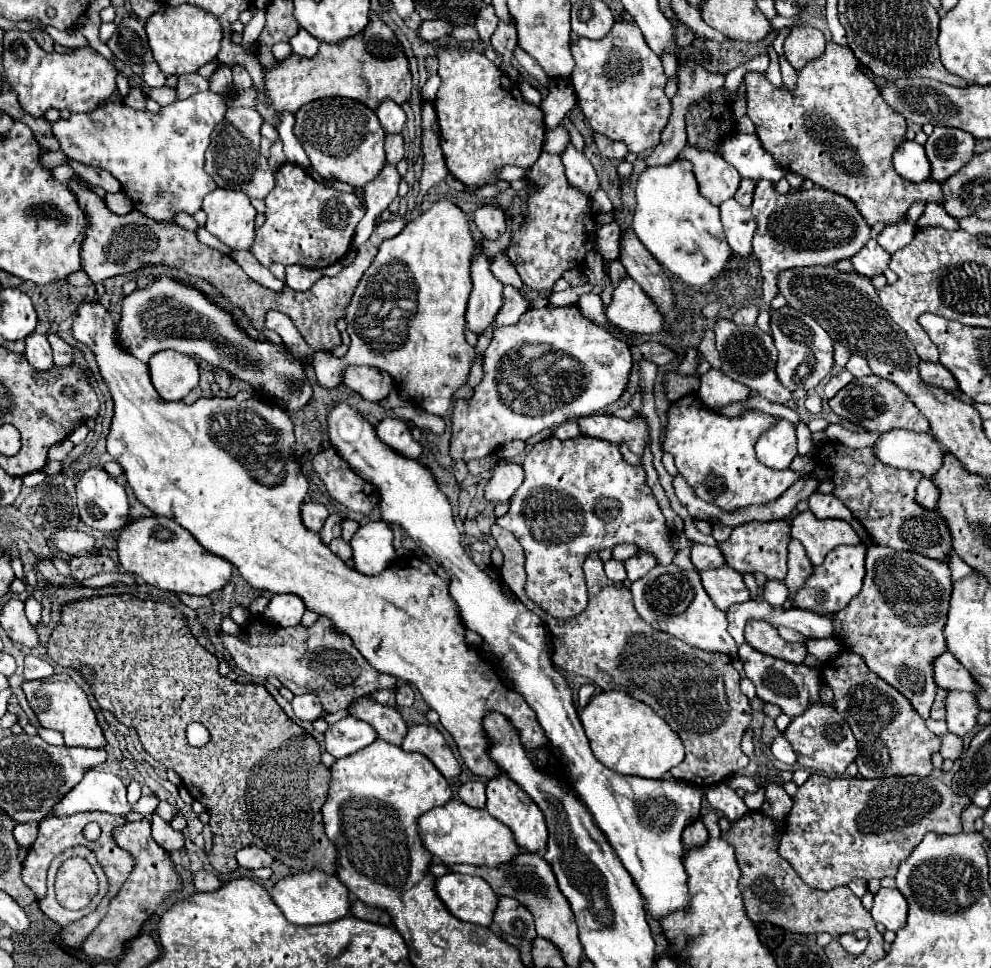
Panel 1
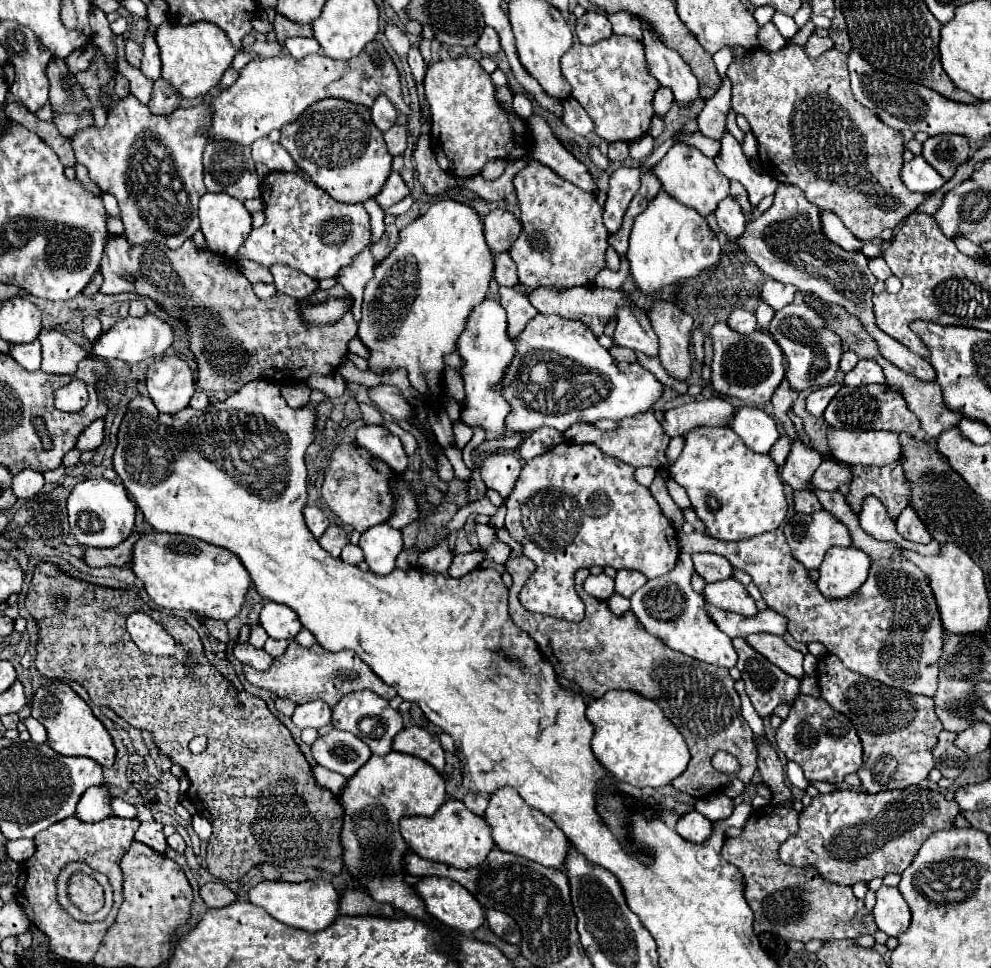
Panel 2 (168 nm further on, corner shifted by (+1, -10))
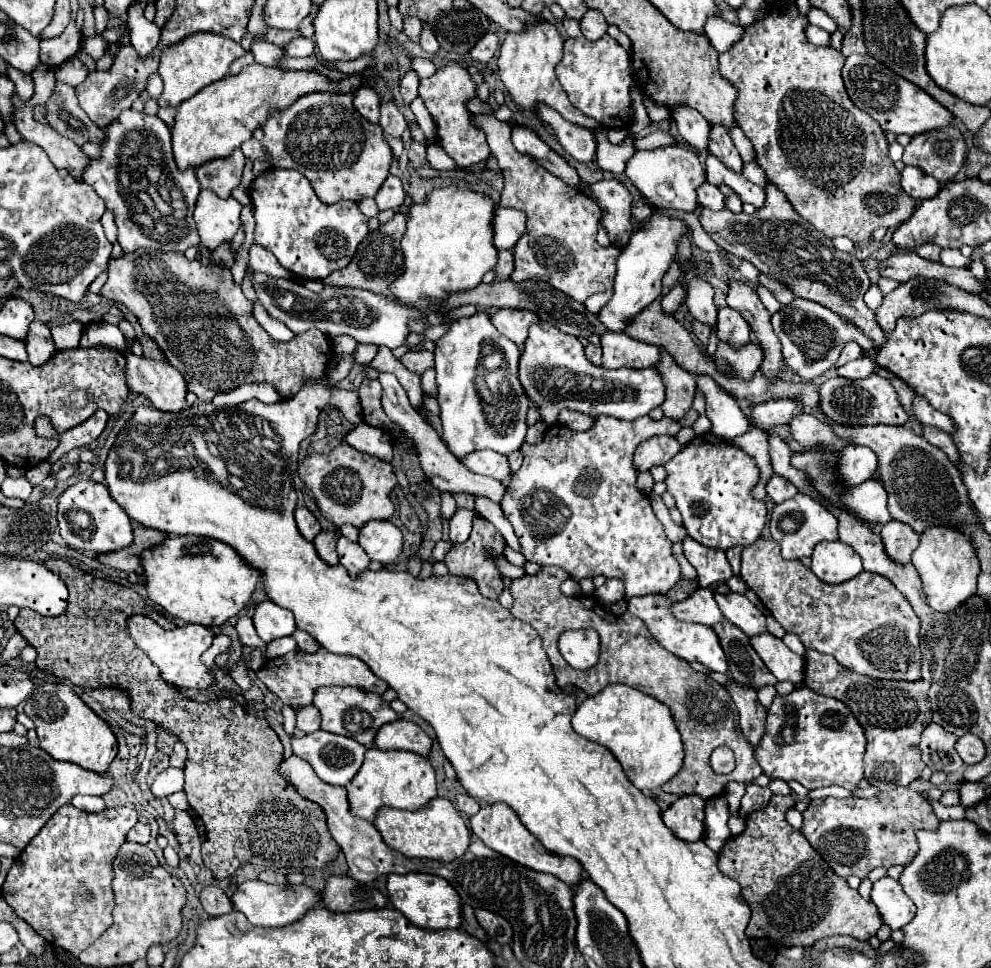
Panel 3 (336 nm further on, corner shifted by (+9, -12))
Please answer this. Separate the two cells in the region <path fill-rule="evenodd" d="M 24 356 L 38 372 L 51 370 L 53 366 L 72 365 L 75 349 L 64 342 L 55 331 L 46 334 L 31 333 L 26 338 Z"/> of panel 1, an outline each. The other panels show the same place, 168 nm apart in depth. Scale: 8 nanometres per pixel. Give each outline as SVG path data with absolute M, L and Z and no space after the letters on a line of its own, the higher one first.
M50 331L47 334L47 340L51 345L54 366L65 367L73 364L72 357L75 349L72 346L64 342L55 331Z
M31 333L26 338L26 345L24 356L35 370L44 372L53 368L52 349L46 334Z

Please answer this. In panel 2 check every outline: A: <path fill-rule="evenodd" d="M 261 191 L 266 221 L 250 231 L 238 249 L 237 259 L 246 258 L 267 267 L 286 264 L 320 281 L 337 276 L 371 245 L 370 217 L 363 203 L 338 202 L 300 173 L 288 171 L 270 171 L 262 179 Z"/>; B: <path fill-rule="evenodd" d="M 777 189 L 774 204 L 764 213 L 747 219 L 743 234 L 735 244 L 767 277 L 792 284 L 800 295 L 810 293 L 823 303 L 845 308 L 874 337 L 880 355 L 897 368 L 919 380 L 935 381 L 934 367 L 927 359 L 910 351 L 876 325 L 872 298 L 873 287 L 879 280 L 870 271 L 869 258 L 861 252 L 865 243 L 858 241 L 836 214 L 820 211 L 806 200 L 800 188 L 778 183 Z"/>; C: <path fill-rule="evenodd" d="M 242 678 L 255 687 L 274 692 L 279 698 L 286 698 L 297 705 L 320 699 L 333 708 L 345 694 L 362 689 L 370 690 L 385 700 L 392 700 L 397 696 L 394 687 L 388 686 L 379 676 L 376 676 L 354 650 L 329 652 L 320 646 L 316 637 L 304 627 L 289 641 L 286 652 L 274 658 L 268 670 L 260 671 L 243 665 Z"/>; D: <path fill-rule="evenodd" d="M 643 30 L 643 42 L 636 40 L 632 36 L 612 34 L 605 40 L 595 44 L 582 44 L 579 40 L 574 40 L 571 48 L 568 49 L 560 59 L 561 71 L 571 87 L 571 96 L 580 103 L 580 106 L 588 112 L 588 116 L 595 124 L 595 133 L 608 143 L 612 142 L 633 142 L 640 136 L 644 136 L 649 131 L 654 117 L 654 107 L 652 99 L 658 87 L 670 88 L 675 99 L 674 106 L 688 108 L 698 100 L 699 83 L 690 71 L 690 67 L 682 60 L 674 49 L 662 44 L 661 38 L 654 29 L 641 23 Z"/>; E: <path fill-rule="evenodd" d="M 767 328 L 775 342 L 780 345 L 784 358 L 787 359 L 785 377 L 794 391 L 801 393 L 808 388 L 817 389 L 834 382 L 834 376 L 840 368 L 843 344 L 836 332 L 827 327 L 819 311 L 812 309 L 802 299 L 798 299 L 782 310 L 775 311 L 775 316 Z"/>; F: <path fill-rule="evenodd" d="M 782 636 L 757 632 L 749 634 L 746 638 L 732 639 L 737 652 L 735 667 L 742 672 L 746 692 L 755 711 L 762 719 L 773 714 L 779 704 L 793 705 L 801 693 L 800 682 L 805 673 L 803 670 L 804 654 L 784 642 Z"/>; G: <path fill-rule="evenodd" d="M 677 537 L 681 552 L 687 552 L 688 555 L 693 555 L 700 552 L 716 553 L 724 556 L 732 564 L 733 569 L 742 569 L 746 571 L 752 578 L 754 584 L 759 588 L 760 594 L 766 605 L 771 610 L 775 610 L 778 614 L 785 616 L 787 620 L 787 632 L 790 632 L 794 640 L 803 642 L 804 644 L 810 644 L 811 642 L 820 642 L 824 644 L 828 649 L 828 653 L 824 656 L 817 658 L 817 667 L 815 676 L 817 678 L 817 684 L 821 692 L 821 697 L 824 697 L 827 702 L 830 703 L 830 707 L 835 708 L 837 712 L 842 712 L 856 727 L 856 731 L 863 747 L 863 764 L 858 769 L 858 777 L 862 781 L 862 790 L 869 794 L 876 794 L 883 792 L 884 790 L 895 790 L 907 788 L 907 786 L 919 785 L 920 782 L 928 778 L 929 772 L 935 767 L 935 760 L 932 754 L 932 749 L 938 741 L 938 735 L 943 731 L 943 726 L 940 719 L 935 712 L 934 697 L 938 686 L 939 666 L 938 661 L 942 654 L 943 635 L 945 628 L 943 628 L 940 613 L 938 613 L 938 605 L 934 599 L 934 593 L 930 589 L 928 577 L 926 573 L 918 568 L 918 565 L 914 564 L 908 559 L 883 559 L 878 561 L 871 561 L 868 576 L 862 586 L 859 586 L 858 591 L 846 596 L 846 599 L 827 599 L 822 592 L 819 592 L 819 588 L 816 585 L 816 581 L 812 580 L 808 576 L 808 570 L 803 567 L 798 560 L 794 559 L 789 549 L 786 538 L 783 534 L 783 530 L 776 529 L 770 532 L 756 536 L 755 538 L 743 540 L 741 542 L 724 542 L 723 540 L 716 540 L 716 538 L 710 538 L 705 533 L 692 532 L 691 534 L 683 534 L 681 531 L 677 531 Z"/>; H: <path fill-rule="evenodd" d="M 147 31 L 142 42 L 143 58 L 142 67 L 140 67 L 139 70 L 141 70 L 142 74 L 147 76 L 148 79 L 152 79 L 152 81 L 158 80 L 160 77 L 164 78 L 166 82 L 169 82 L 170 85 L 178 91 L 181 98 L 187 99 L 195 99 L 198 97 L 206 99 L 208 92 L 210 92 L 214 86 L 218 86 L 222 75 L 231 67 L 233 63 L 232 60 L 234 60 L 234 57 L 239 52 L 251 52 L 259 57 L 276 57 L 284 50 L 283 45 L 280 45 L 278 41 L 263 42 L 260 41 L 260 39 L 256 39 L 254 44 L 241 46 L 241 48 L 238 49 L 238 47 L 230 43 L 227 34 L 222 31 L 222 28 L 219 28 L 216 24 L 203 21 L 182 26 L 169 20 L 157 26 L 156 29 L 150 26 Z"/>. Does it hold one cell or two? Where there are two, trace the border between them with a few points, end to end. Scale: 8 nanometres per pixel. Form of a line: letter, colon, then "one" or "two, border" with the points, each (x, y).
A: one
B: two, border (821, 211), (822, 233), (835, 244), (844, 247), (848, 251), (860, 251)
C: two, border (293, 638), (306, 647), (316, 643)
D: two, border (643, 42), (646, 69), (660, 85)
E: one
F: two, border (745, 639), (755, 650), (759, 651), (773, 664), (800, 680)
G: two, border (828, 653), (833, 653), (847, 667), (857, 673), (902, 690), (932, 697)
H: two, border (155, 29), (154, 38), (159, 52), (161, 76)

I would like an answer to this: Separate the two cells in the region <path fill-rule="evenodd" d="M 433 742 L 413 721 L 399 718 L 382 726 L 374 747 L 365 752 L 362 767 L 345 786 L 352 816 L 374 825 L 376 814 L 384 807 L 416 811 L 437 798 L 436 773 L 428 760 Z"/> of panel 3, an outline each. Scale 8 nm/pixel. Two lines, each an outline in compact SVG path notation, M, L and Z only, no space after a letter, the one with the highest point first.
M399 718L378 730L374 747L383 751L408 751L428 759L433 742L418 724Z
M376 747L365 752L364 763L345 786L352 816L374 825L376 814L384 807L416 811L437 798L436 773L431 762L412 752L383 751Z

